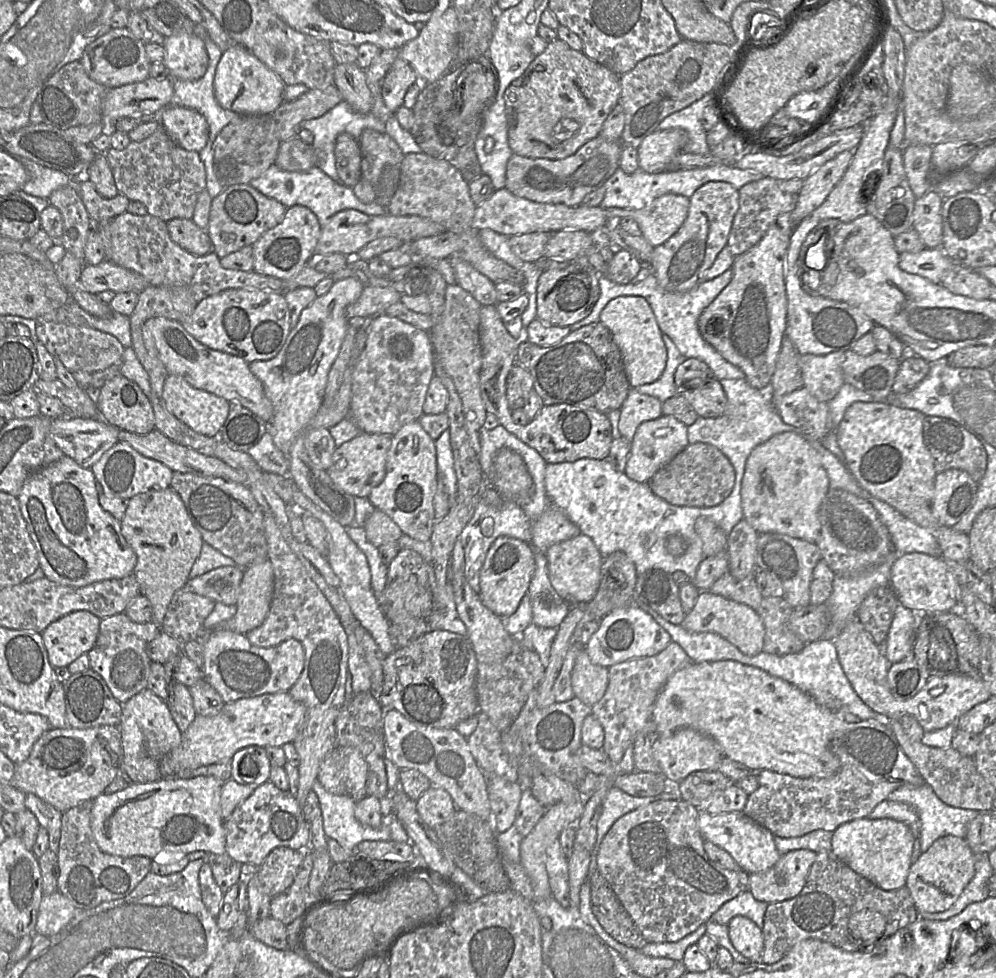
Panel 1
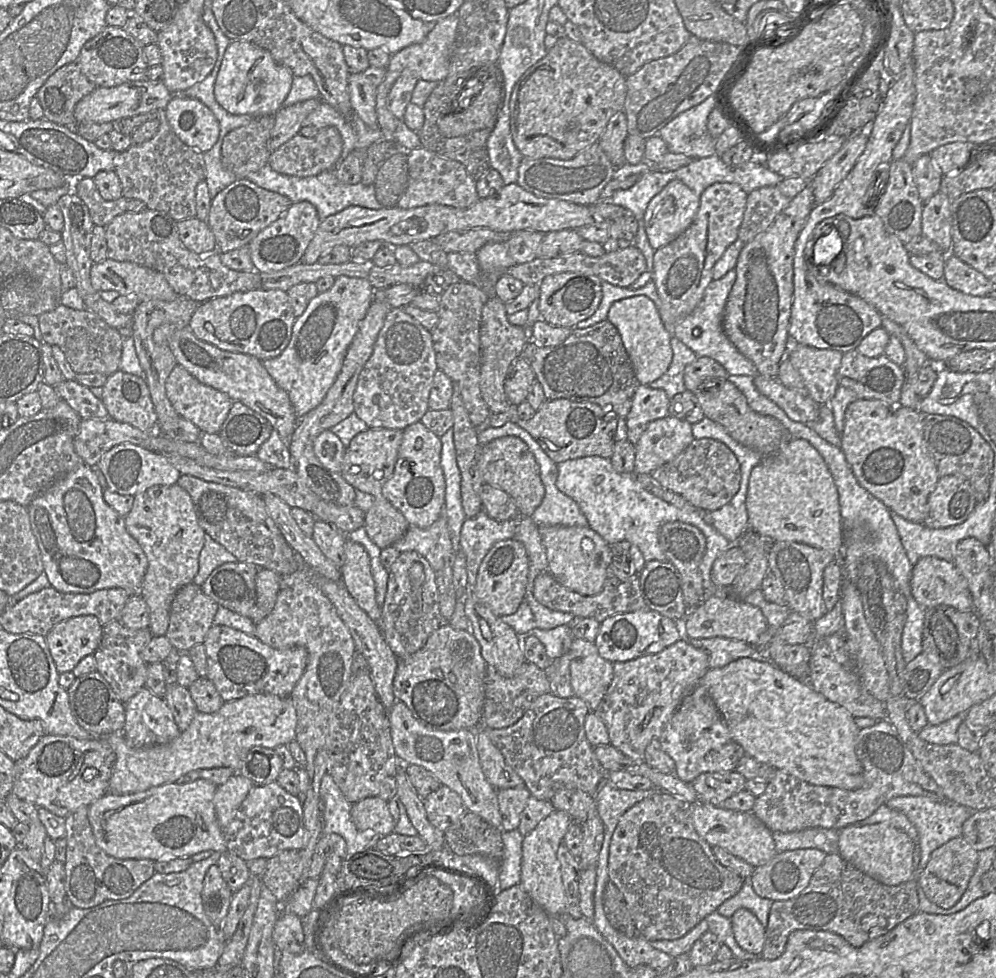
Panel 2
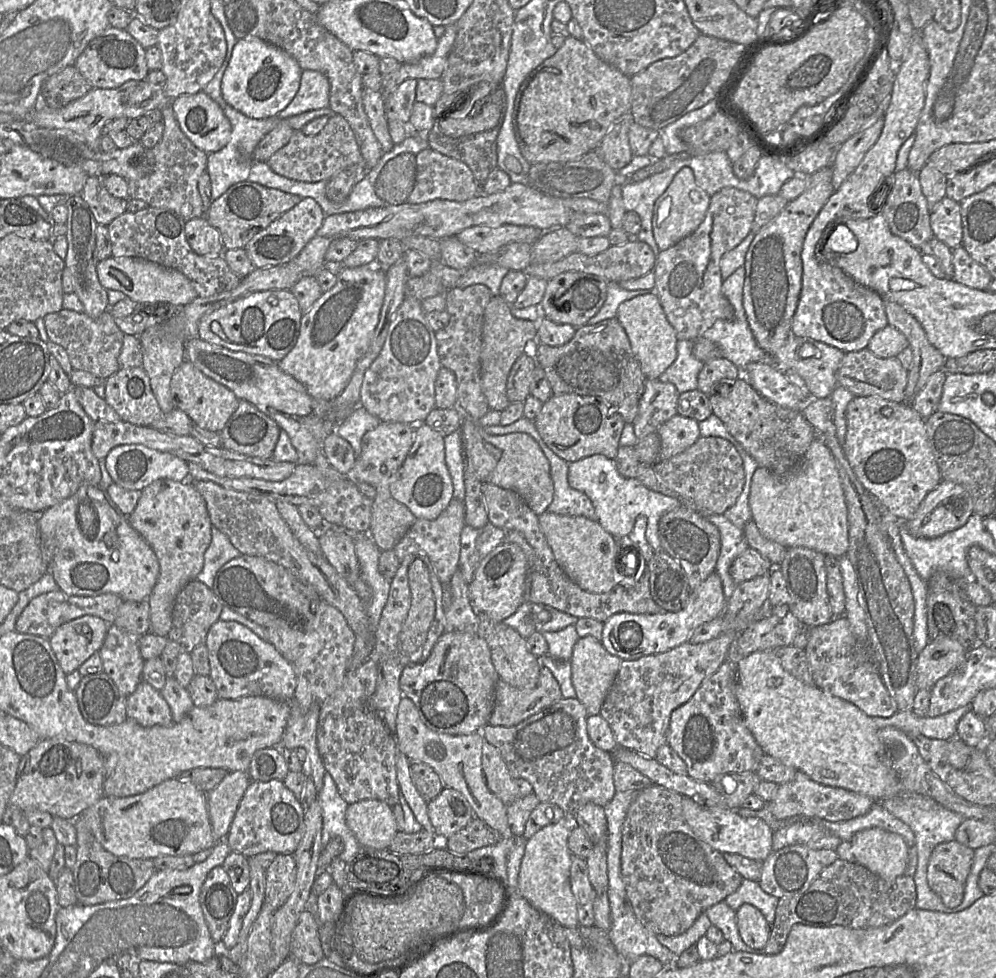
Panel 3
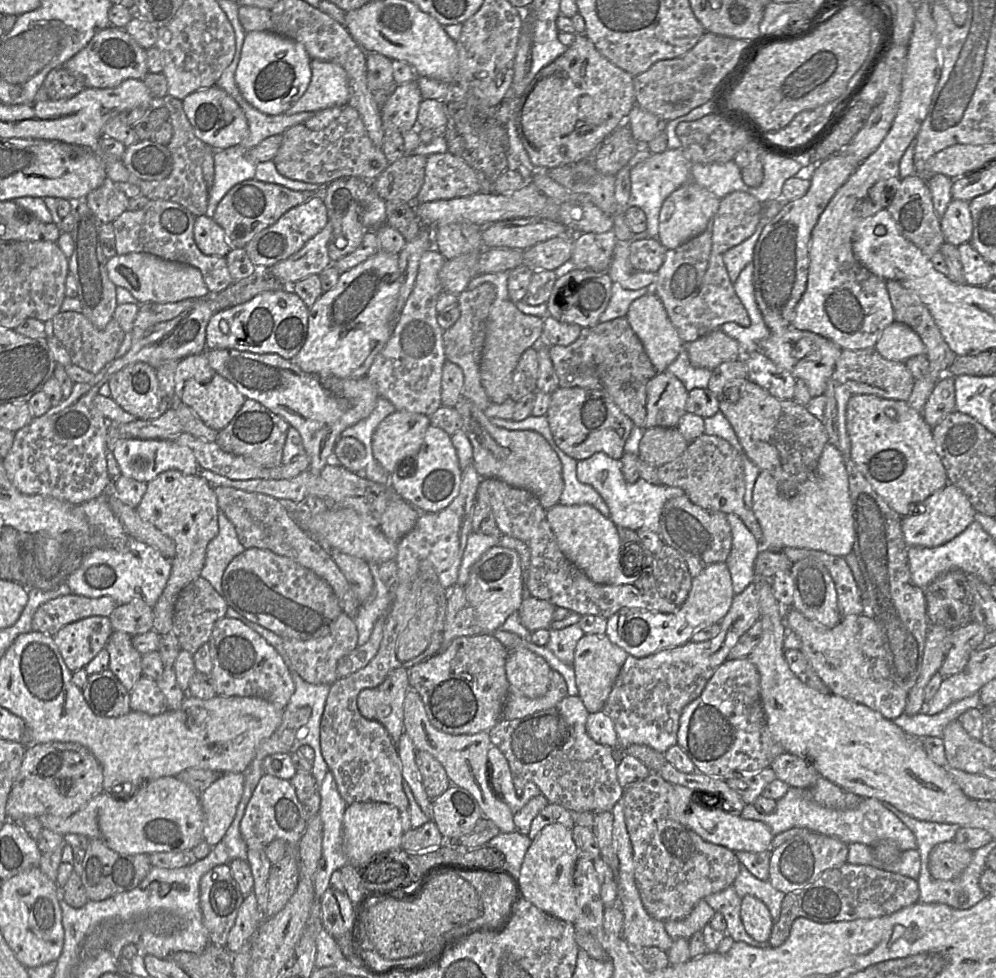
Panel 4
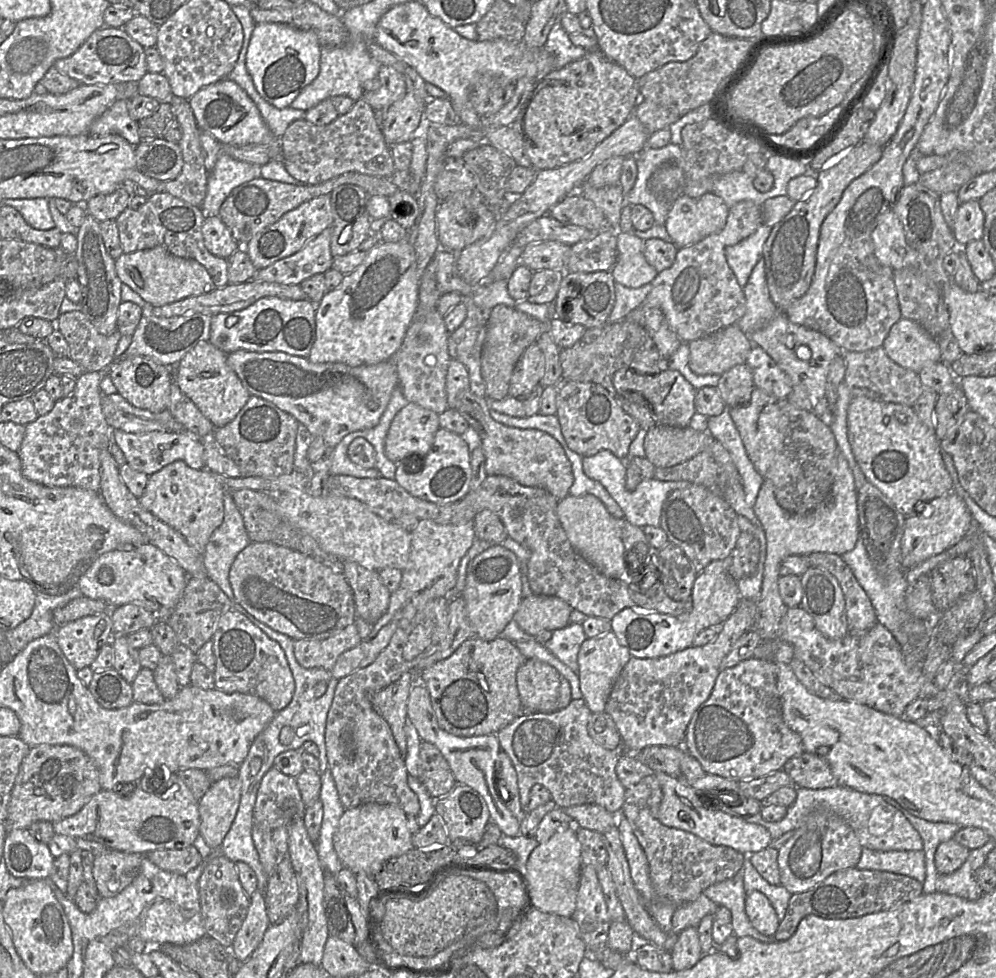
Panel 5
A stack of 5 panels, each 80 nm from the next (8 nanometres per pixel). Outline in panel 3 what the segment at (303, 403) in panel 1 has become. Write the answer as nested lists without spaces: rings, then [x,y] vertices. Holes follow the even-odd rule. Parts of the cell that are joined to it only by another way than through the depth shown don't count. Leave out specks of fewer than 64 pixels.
[[[376,264],[343,268],[333,288],[322,293],[301,317],[300,331],[293,349],[278,362],[279,367],[293,376],[316,400],[334,399],[348,384],[357,361],[367,350],[379,322],[386,289],[386,270]]]

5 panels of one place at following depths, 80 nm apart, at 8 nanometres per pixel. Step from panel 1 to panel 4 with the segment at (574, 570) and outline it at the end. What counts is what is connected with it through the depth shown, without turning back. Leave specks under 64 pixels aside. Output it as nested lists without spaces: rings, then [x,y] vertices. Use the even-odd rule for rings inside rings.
[[[557,504],[546,512],[548,523],[556,537],[563,554],[587,577],[598,584],[626,585],[634,584],[637,576],[626,575],[627,560],[632,561],[631,551],[622,553],[618,527],[613,521],[602,515],[591,505],[565,506]]]

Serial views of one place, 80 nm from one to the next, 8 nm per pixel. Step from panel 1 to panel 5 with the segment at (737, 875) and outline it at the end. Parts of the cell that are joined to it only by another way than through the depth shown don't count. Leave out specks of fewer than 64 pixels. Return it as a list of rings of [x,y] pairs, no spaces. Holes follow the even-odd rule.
[[[653,773],[625,790],[622,814],[628,820],[633,833],[646,854],[649,864],[649,877],[656,897],[664,898],[679,907],[694,901],[709,886],[732,878],[743,867],[745,855],[728,846],[711,844],[688,831],[664,825],[659,820],[662,798],[662,788]]]

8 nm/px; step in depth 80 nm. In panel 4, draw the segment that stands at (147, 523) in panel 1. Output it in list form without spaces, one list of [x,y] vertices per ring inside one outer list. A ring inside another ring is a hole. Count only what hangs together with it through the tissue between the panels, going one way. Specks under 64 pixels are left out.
[[[176,469],[166,470],[147,483],[146,492],[136,508],[136,511],[142,520],[153,524],[163,534],[170,537],[176,546],[176,554],[171,559],[172,568],[169,579],[161,596],[152,608],[153,629],[160,635],[172,631],[174,606],[177,597],[185,586],[200,576],[205,563],[207,546],[218,532],[218,517],[220,509],[214,487],[213,484],[198,473],[194,475],[186,475]]]

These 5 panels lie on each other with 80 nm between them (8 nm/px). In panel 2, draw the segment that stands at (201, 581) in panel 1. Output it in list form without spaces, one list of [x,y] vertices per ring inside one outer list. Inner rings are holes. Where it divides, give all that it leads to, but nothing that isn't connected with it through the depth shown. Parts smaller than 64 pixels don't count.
[[[236,561],[212,571],[201,585],[202,591],[217,604],[250,618],[255,606],[255,578],[259,568]]]

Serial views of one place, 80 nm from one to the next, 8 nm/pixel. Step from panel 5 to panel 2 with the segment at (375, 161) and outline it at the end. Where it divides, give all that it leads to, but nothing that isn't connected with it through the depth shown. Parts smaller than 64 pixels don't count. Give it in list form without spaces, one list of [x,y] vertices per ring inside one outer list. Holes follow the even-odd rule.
[[[325,127],[319,130],[317,135],[306,138],[301,134],[296,134],[286,143],[271,152],[268,159],[270,167],[284,175],[296,177],[309,177],[318,175],[324,171],[336,168],[342,159],[343,140],[339,131],[335,127]]]

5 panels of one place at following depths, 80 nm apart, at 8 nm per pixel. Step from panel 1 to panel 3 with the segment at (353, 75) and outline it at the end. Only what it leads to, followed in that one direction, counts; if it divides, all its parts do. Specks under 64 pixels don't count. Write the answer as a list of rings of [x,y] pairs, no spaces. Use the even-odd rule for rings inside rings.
[[[364,88],[362,102],[371,129],[383,153],[390,151],[395,144],[388,129],[388,118],[385,111],[385,96],[383,92]]]

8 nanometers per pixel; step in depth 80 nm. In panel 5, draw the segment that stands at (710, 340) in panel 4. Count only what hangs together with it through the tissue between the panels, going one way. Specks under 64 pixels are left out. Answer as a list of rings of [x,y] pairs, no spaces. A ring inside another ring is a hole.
[[[733,324],[688,345],[692,372],[721,375],[735,365],[746,363],[754,344],[749,335]]]

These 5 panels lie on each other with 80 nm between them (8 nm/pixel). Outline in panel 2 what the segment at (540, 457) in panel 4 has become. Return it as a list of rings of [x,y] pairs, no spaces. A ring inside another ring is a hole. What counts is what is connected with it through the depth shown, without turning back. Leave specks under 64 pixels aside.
[[[516,436],[496,438],[483,445],[479,452],[478,469],[484,483],[503,490],[514,500],[521,516],[531,517],[544,498],[545,488],[539,466],[525,442]]]

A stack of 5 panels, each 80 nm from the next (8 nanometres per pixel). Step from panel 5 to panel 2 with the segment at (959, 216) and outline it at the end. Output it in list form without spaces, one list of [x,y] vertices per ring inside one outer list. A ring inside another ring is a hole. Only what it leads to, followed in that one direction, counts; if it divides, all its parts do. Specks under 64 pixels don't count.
[[[938,192],[924,202],[922,212],[922,235],[937,243],[944,253],[951,252],[951,200]]]

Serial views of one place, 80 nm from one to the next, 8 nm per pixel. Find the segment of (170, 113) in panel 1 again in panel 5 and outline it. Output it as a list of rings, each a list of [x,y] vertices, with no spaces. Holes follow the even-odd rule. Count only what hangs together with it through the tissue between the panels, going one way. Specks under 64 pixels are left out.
[[[221,79],[201,88],[188,99],[198,127],[220,144],[260,144],[268,148],[270,159],[281,160],[281,141],[264,122],[257,106],[236,82]]]

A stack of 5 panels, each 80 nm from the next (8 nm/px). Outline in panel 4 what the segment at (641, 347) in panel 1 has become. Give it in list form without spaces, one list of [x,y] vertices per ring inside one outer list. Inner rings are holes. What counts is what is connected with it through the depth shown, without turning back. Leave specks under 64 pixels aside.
[[[654,292],[636,299],[626,319],[657,373],[664,372],[679,355],[683,342],[660,299]]]

